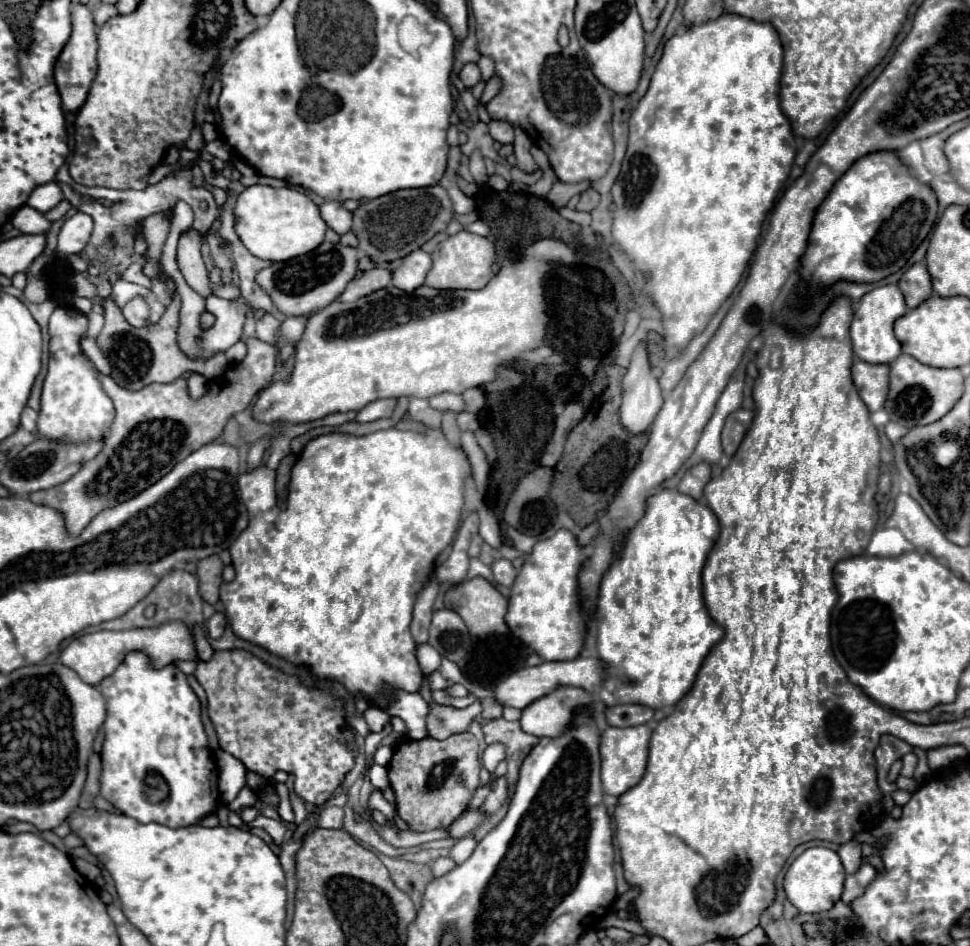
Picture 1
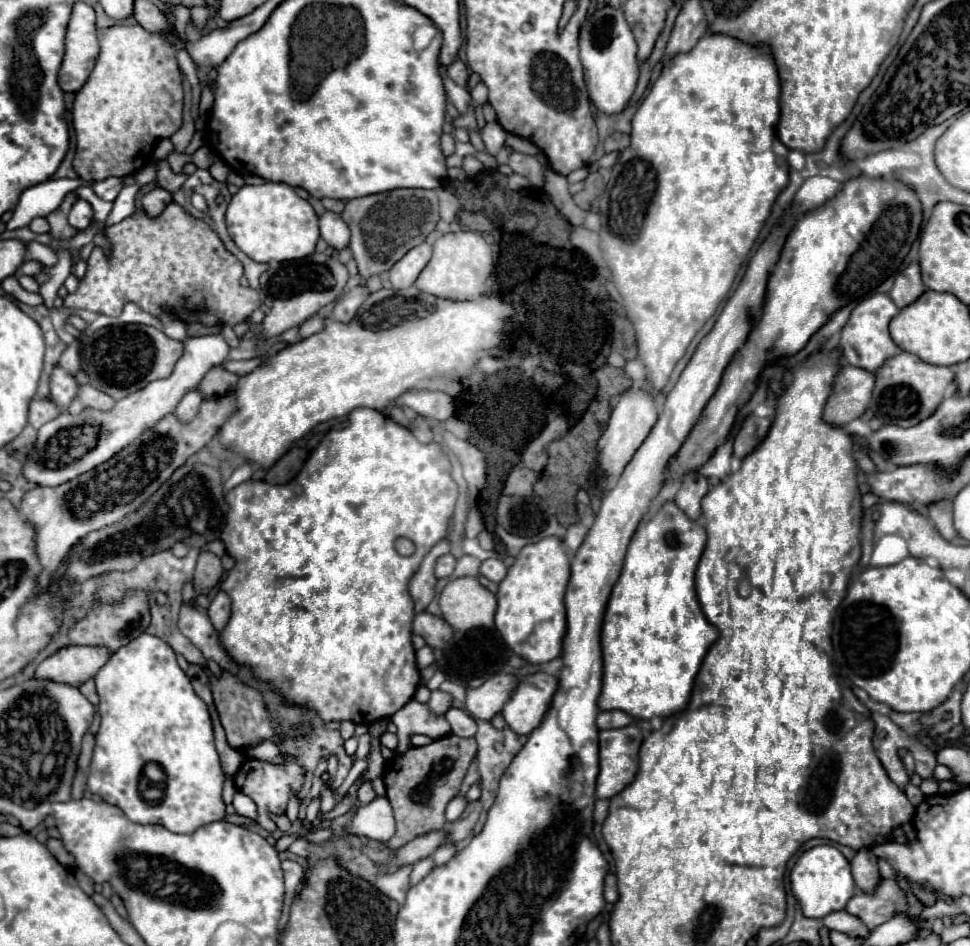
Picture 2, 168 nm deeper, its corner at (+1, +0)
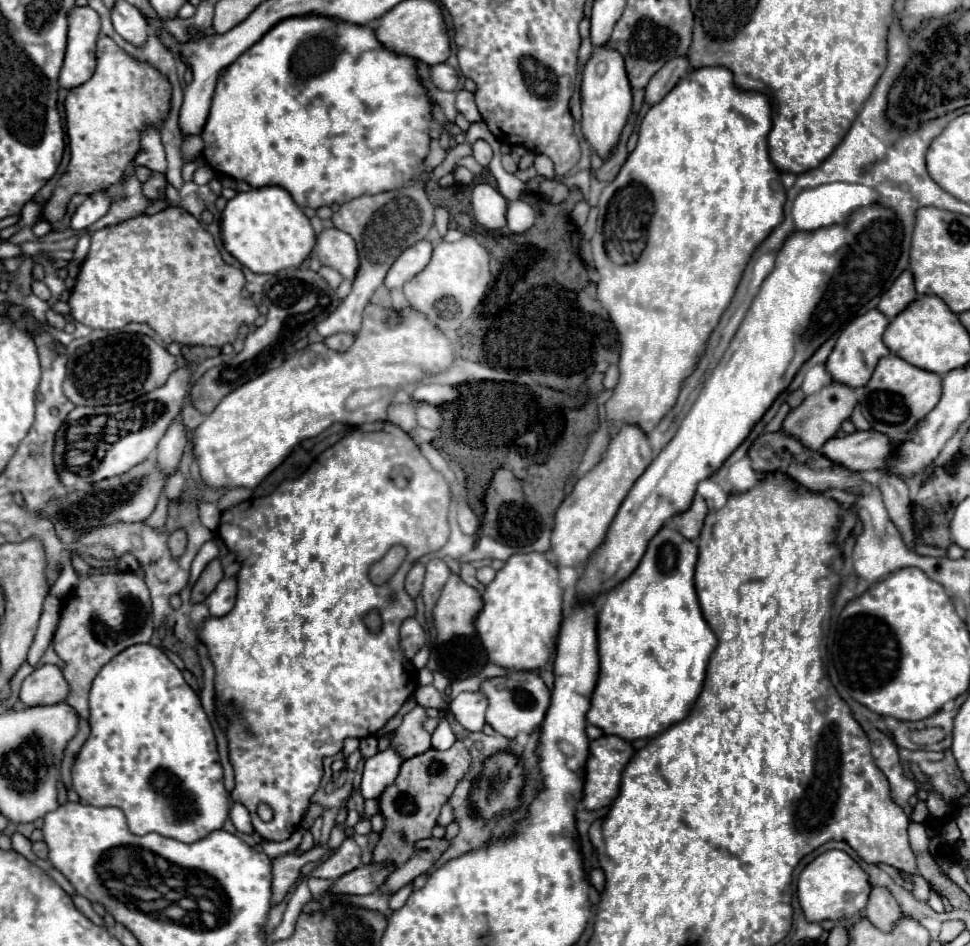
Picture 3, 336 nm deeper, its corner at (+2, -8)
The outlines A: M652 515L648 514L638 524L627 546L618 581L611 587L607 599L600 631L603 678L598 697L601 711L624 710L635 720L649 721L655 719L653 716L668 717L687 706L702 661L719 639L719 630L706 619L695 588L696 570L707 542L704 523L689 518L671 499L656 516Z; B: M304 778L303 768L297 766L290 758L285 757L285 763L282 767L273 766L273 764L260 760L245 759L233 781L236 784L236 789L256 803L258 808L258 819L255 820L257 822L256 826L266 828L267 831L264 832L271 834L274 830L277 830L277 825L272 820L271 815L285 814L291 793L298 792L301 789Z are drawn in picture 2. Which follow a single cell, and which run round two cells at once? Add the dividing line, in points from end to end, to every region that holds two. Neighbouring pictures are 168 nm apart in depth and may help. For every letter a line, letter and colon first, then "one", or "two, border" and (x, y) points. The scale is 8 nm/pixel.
A: one
B: one

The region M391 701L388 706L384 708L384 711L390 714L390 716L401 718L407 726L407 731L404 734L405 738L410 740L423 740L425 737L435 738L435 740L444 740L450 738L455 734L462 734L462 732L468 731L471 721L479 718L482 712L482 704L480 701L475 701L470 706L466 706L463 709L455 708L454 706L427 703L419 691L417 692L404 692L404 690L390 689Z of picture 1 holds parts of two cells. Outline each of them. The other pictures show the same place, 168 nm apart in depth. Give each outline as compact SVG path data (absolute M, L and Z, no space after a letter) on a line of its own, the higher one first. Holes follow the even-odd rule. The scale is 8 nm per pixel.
M390 689L391 701L384 711L390 716L401 718L407 726L404 734L410 740L423 740L428 737L426 727L427 714L429 714L429 704L419 691L404 692L404 690Z
M475 701L463 709L429 703L429 714L426 719L428 737L444 740L455 734L462 734L462 732L468 731L471 721L479 718L481 712L480 701Z

